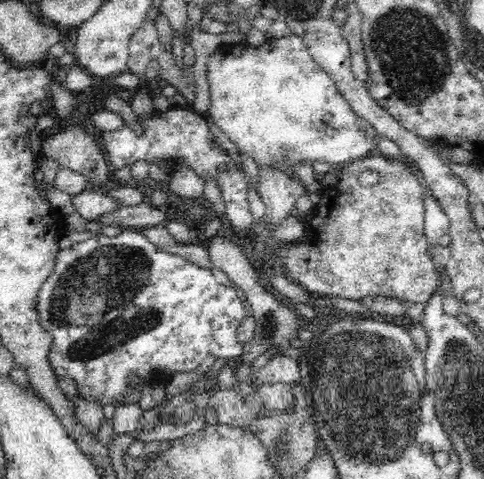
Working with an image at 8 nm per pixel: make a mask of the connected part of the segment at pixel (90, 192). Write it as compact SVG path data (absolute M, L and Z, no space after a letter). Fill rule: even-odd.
M91 188L80 194L72 195L71 200L76 212L88 222L98 221L103 216L112 215L123 207L122 203L118 199L114 199L112 195L106 195Z

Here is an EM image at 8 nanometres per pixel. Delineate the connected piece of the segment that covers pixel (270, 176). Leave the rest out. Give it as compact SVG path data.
M270 163L258 166L257 192L266 206L266 229L282 223L295 207L296 200L307 192L298 179L290 180L278 167Z

